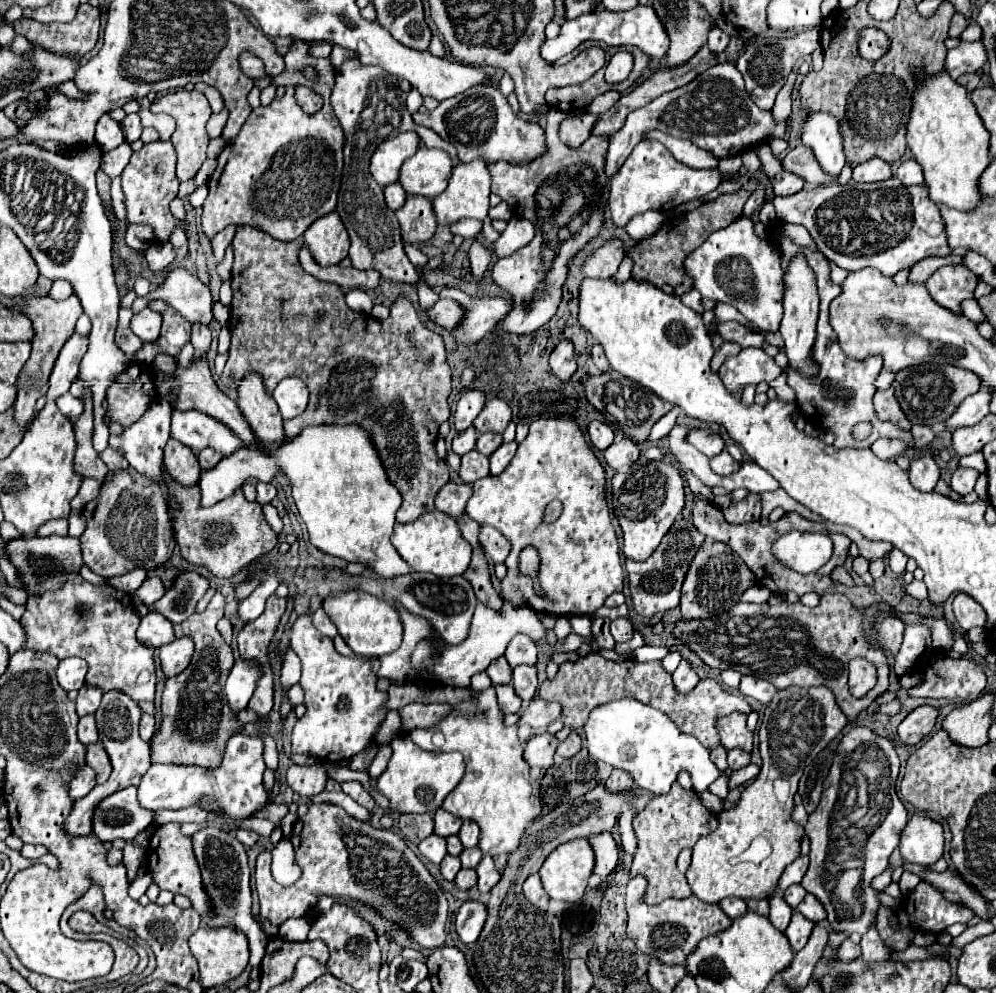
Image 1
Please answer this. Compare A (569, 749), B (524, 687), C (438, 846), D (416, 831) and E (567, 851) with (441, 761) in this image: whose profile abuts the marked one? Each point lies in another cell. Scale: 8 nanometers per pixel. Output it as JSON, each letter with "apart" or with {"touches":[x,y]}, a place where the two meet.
{"A":"apart","B":"apart","C":"apart","D":{"touches":[415,813]},"E":"apart"}

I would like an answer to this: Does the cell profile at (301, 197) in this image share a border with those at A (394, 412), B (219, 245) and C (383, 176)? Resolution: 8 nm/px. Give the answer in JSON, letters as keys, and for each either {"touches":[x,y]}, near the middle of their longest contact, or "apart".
{"A":{"touches":[269,234]},"B":{"touches":[224,229]},"C":"apart"}

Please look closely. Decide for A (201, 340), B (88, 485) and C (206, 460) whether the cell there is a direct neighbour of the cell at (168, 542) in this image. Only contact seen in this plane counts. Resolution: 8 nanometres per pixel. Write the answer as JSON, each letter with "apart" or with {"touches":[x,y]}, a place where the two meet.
{"A":"apart","B":{"touches":[95,498]},"C":"apart"}

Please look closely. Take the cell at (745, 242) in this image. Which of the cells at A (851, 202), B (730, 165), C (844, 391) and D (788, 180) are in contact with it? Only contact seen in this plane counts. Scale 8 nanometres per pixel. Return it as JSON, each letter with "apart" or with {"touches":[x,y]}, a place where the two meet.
{"A":"apart","B":"apart","C":{"touches":[778,255]},"D":"apart"}

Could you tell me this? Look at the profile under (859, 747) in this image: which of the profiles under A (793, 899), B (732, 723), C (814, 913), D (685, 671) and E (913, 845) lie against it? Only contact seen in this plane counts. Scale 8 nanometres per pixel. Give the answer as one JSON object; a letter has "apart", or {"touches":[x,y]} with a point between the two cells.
{"A":{"touches":[803,887]},"B":"apart","C":{"touches":[820,902]},"D":"apart","E":{"touches":[903,828]}}

